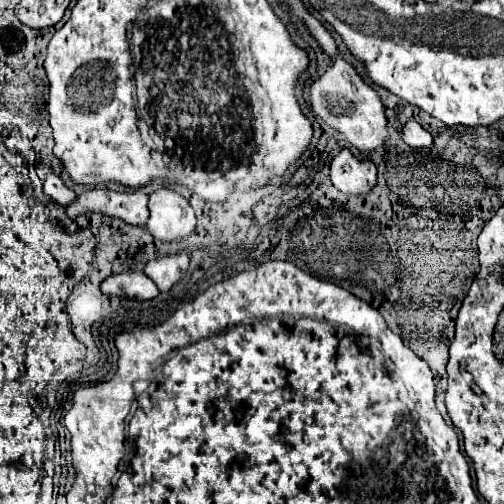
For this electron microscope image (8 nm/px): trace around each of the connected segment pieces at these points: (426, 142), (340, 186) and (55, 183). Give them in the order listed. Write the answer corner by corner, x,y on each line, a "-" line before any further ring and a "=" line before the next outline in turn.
407,122
403,126
403,140
411,148
431,148
433,146
433,136
417,122
=
345,148
331,162
331,182
343,194
363,196
377,184
377,168
371,160
359,160
=
49,174
45,178
43,192
45,192
47,198
51,198
53,202
57,202
59,206
67,206
67,204
71,204
77,198
77,194
71,188
65,188
63,180
57,174

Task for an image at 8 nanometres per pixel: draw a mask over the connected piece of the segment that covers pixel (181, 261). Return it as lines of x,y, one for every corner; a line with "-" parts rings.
187,254
161,256
145,266
145,274
155,282
159,292
169,292
185,276
187,266
189,266

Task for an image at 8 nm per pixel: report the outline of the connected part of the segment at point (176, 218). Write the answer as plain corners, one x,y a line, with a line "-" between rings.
161,188
149,196
149,212
151,216
147,220
147,230
161,242
181,240
195,230
193,208
183,196
167,188

